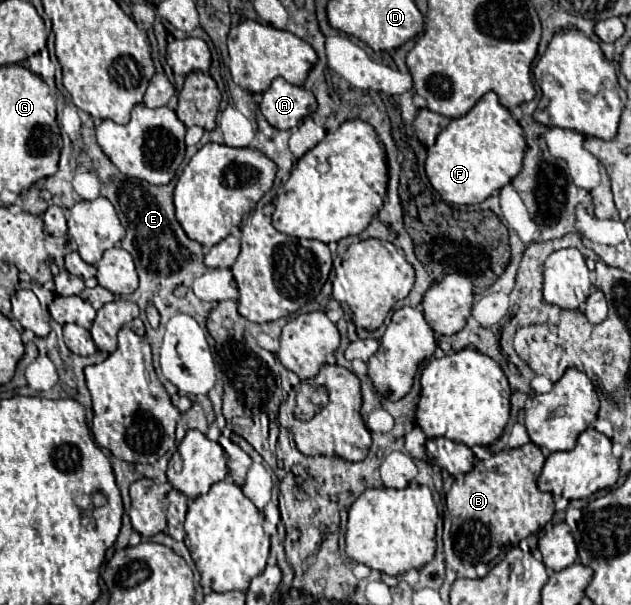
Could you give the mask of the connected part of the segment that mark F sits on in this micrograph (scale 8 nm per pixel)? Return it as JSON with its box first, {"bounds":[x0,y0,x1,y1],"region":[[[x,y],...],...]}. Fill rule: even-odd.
{"bounds":[425,92,525,204],"region":[[[487,92],[465,116],[451,120],[449,126],[439,134],[437,142],[427,152],[425,172],[431,186],[441,194],[441,198],[447,204],[479,204],[493,196],[495,192],[499,192],[505,184],[509,184],[515,178],[515,174],[519,174],[523,154],[525,154],[523,128],[509,114],[509,110],[499,104],[497,94]]]}

